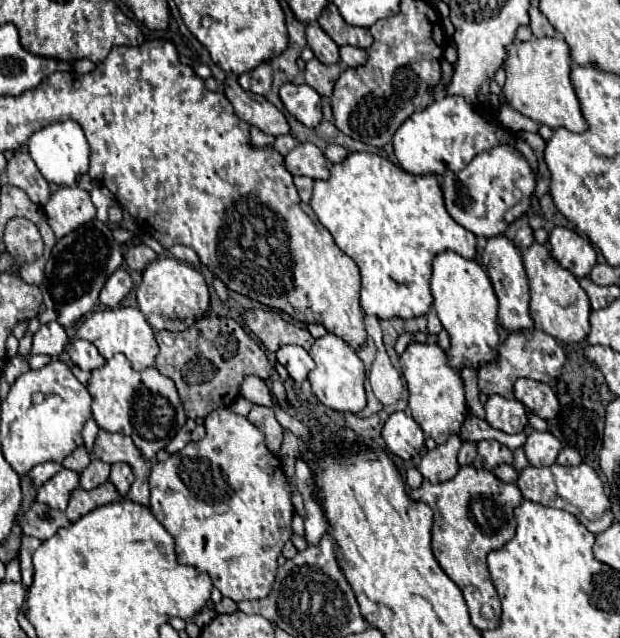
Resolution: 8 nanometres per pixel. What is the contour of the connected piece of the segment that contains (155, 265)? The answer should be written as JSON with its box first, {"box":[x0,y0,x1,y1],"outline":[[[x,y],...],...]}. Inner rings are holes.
{"box":[136,256,210,332],"outline":[[[172,256],[156,258],[144,268],[144,276],[136,290],[136,298],[138,308],[146,316],[148,324],[154,330],[170,330],[170,332],[188,330],[196,320],[206,316],[210,306],[210,294],[204,276],[190,264],[180,262]]]}

